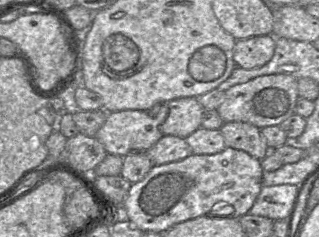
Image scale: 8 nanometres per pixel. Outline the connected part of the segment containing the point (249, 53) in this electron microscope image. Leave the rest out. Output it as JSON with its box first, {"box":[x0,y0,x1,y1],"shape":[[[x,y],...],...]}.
{"box":[234,34,276,69],"shape":[[[273,34],[237,40],[234,48],[236,66],[244,69],[260,68],[273,57],[276,38]]]}

